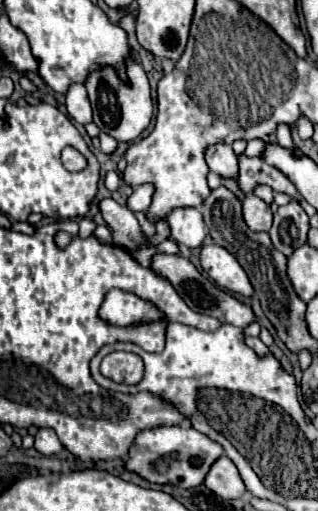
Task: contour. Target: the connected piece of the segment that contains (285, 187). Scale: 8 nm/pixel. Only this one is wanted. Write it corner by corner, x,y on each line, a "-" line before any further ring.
239,154
237,158
239,158
239,174
235,182
245,196
249,196
259,184
267,184
275,192
285,192
289,196
297,194
293,182
289,182
289,178
281,174
281,170
267,164
263,158
247,158
245,154

